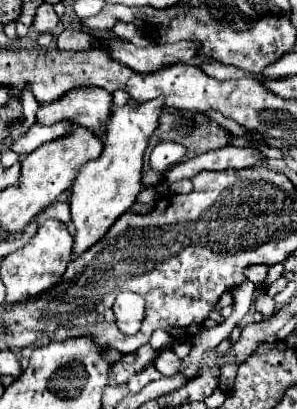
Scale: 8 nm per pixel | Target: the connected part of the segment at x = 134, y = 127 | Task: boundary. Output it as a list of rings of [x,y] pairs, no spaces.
[[[158,98],[158,100],[144,102],[138,108],[116,106],[116,110],[112,112],[112,122],[108,124],[108,130],[106,130],[104,152],[100,154],[100,158],[86,162],[72,184],[70,214],[76,226],[76,238],[74,238],[74,250],[72,250],[74,258],[78,258],[90,246],[94,246],[116,222],[116,218],[132,206],[138,192],[144,188],[140,182],[142,154],[148,146],[152,132],[158,126],[158,120],[162,116],[162,106],[164,102],[160,102]]]

